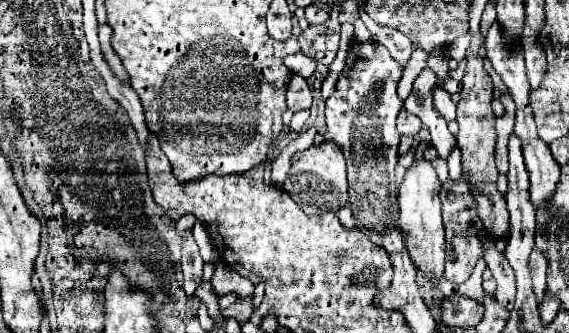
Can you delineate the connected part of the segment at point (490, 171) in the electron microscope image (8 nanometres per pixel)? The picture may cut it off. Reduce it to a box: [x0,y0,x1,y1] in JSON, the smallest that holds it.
[456,34,510,240]

